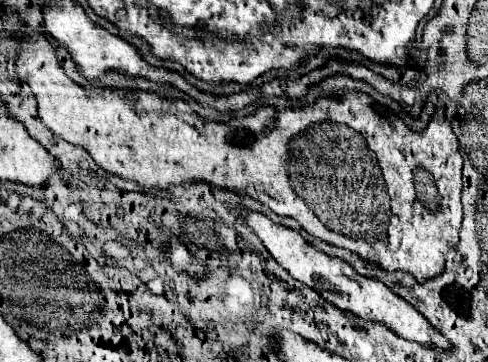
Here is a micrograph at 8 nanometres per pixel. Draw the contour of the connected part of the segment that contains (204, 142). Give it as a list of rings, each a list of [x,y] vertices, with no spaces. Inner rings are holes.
[[[21,25],[21,31],[25,39],[19,43],[17,75],[33,89],[43,123],[71,145],[83,147],[103,171],[135,181],[147,191],[205,181],[237,195],[253,197],[273,213],[293,217],[309,235],[343,247],[385,271],[405,271],[419,283],[435,279],[445,271],[445,255],[451,247],[457,247],[463,219],[463,157],[443,111],[433,115],[425,131],[413,133],[383,107],[375,109],[369,95],[345,93],[341,99],[323,97],[313,105],[297,109],[277,111],[273,107],[259,107],[247,119],[213,123],[199,117],[185,101],[163,99],[155,93],[137,91],[127,97],[123,91],[103,87],[83,89],[63,73],[55,47],[43,35],[27,25]]]

